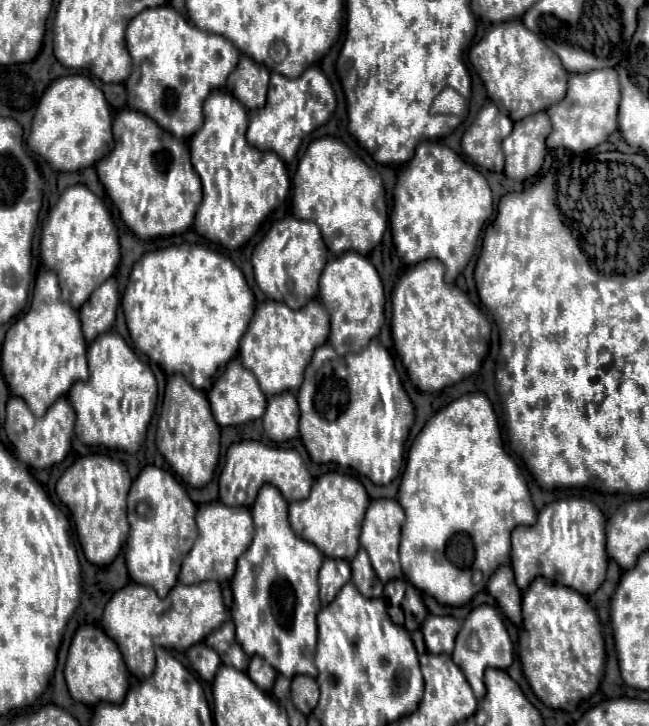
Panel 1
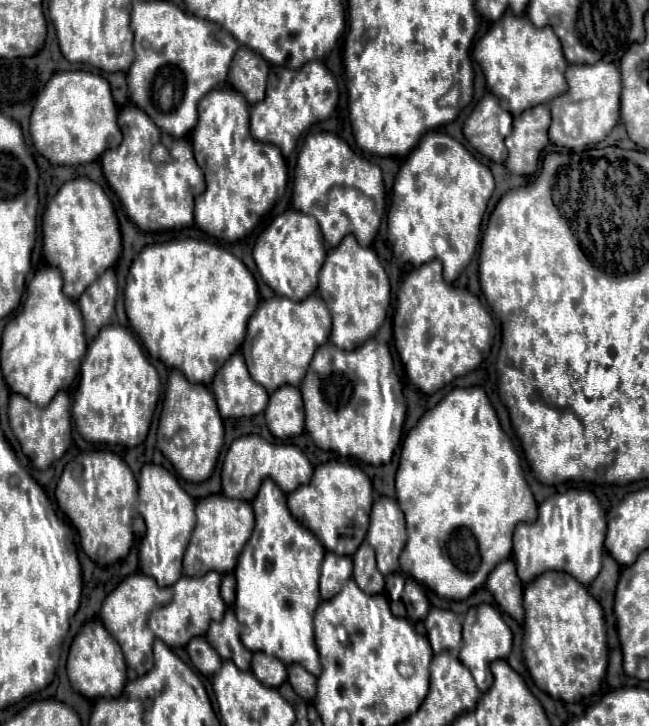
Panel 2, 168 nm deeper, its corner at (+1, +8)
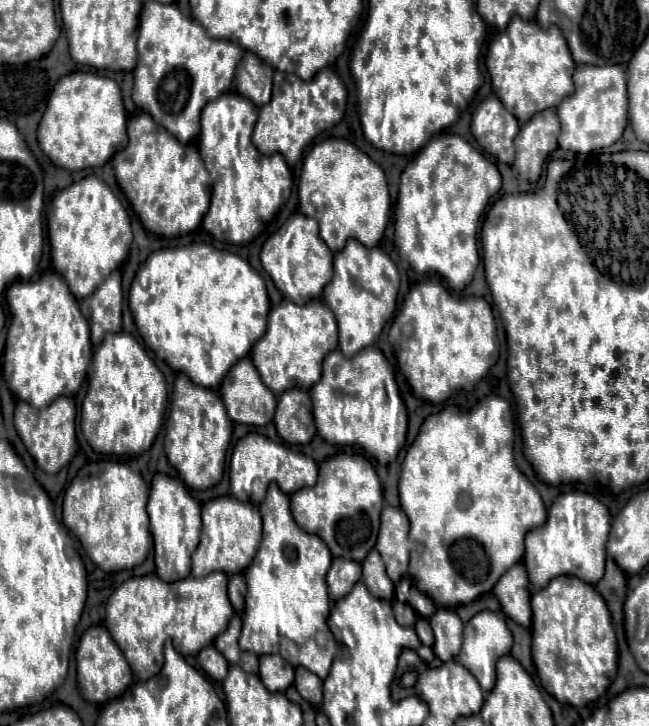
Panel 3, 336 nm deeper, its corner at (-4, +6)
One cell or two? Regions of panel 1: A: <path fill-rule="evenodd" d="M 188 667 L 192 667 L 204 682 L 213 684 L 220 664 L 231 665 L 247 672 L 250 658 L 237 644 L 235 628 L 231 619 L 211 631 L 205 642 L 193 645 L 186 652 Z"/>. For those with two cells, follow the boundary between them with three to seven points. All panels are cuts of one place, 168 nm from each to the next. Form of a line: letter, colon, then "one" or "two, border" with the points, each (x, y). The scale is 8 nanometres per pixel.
A: two, border (204, 644), (215, 650), (221, 663)

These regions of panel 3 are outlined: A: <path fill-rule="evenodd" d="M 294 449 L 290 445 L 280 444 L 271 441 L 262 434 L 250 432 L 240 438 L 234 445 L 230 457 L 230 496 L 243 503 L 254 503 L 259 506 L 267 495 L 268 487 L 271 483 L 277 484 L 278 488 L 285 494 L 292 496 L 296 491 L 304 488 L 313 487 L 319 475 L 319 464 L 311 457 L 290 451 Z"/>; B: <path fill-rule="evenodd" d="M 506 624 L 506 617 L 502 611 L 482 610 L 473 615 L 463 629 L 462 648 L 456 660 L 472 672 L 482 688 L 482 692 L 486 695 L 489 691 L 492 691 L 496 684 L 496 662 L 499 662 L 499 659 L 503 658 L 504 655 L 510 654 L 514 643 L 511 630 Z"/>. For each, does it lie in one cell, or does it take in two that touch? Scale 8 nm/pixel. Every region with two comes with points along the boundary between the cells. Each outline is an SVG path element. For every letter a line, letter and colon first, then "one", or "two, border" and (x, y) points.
A: one
B: one

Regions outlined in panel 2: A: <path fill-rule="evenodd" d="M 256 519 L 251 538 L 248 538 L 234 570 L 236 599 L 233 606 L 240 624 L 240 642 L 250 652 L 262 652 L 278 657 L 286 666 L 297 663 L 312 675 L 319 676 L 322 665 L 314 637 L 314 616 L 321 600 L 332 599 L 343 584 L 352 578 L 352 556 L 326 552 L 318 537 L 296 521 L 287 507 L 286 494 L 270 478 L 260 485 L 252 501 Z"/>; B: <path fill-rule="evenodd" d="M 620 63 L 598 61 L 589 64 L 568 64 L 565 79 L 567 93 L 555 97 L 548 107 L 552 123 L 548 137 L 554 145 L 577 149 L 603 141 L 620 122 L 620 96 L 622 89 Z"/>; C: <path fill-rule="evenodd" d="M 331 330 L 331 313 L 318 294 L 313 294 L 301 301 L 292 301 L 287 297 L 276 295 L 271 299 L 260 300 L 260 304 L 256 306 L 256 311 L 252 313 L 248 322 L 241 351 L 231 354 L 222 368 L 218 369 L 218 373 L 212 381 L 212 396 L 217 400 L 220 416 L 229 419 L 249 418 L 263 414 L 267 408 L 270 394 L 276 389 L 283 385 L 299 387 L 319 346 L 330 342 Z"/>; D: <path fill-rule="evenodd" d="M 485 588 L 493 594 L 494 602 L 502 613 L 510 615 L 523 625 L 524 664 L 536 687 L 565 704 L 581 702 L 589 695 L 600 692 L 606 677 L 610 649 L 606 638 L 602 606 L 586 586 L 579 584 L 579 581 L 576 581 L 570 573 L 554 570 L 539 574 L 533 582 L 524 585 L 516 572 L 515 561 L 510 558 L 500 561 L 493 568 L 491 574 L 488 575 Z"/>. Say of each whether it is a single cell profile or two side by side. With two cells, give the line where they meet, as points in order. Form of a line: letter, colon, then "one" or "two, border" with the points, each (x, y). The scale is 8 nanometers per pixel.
A: two, border (326, 552), (319, 570), (319, 596), (322, 599)
B: one
C: two, border (241, 351), (247, 372), (269, 394)
D: two, border (525, 585), (523, 587), (522, 603), (523, 624)

